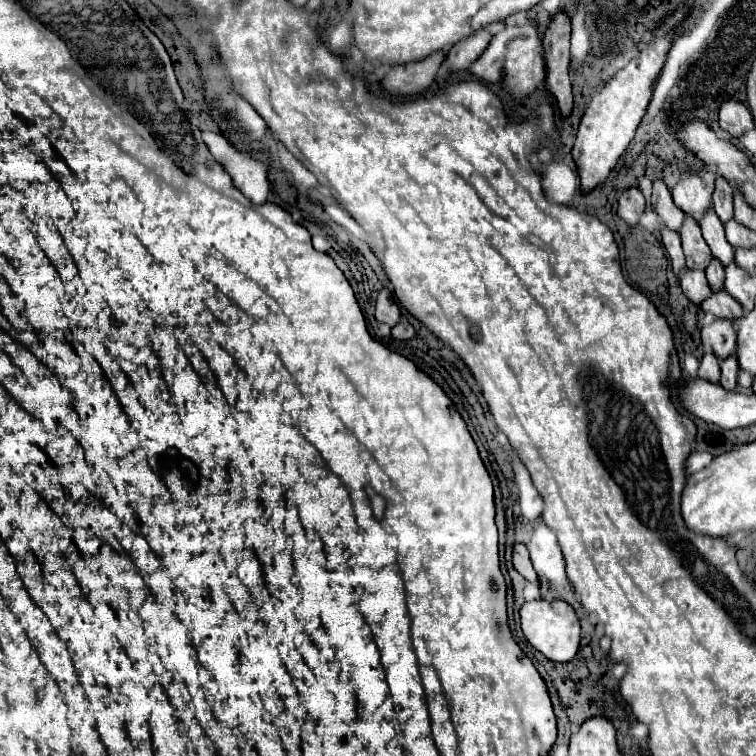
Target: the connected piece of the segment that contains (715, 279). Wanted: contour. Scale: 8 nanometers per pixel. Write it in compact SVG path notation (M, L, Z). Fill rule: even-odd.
M710 259L708 267L706 267L706 277L712 289L722 289L722 279L724 279L724 267L718 259Z

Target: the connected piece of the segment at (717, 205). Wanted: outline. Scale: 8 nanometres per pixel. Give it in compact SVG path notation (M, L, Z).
M718 177L712 205L714 205L714 211L718 213L718 217L722 221L732 217L732 193L734 193L734 189L730 187L730 183L724 177Z

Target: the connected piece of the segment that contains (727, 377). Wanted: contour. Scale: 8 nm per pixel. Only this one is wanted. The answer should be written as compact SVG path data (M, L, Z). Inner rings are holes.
M730 355L726 361L722 361L722 377L720 377L720 385L722 385L722 387L728 387L728 389L736 387L738 371L740 371L738 357L736 357L736 355Z

